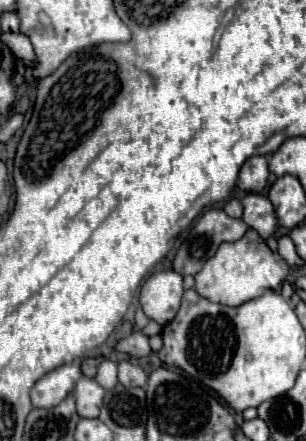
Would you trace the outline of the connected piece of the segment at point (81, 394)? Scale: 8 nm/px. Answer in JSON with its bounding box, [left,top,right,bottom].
[73,378,105,418]

